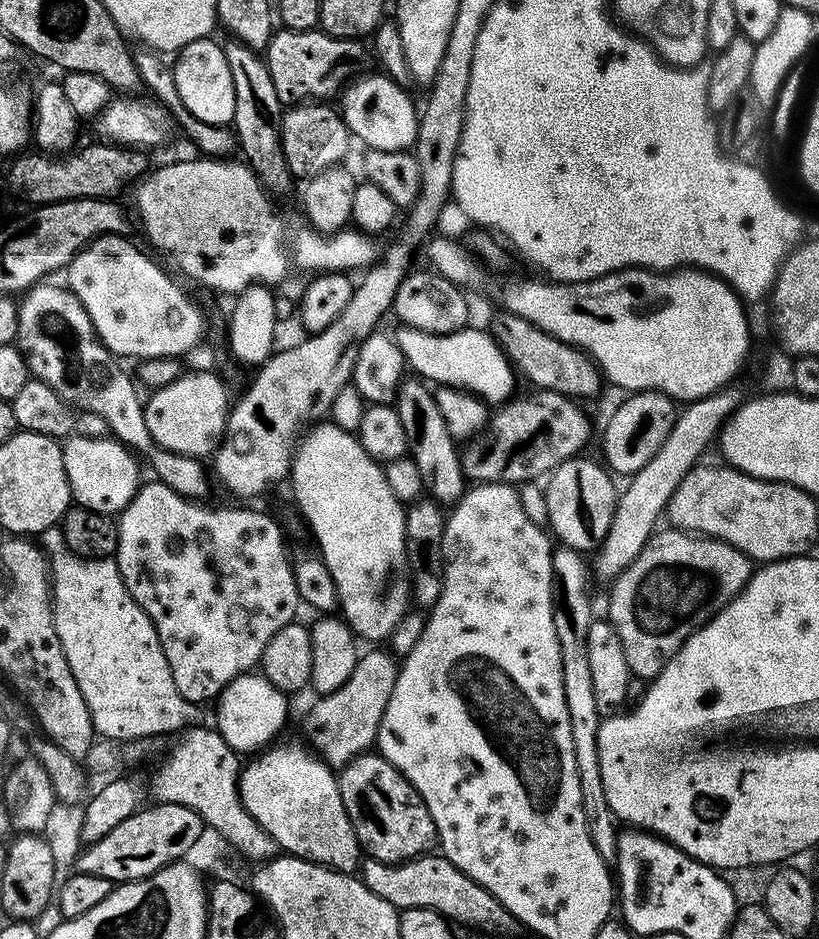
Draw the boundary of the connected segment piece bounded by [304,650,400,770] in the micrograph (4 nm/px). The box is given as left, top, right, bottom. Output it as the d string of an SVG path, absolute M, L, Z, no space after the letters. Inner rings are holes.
M391 651L368 652L359 657L346 682L328 695L321 695L304 720L307 743L329 768L339 770L355 756L365 755L375 745L382 714L394 694L400 664ZM312 743L312 744L311 744ZM369 747L369 748L368 748Z

